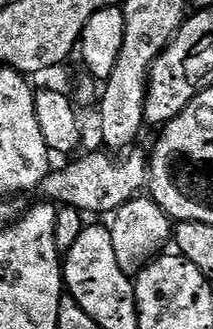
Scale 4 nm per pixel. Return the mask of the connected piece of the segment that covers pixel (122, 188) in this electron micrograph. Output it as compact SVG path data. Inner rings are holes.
M82 153L70 161L74 161L70 166L65 166L62 170L54 169L41 182L39 187L40 193L45 193L49 197L46 199L50 203L70 206L84 212L86 215L112 215L119 207L138 197L146 189L147 158L146 155L130 153L128 156L125 156L130 156L130 158L125 158L122 162L116 162L113 159L116 157L112 153L104 153Z

